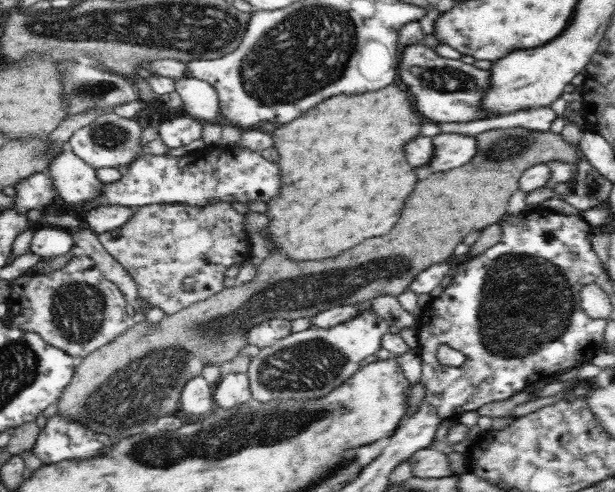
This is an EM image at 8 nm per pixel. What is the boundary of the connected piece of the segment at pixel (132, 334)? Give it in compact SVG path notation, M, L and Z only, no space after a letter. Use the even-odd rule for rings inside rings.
M498 129L491 131L484 131L480 133L476 139L478 140L478 153L472 161L461 165L460 167L455 167L449 170L441 171L440 173L432 173L428 179L420 181L412 199L408 199L404 211L402 211L402 217L398 221L398 225L392 229L392 235L384 235L384 237L378 237L378 239L366 239L362 241L360 245L352 247L350 251L342 251L340 255L336 257L328 257L328 259L318 259L318 261L296 261L296 259L290 259L288 253L284 251L270 251L268 257L264 257L260 262L260 266L257 268L256 275L250 279L250 281L237 282L233 287L224 287L218 293L203 299L202 301L197 301L187 305L186 307L181 307L178 311L174 313L165 313L160 319L159 322L150 322L148 318L140 323L133 323L132 327L128 331L122 332L122 335L118 335L114 341L102 345L99 349L96 349L86 355L86 357L80 358L80 363L76 367L76 371L72 374L70 381L63 387L62 395L57 399L58 402L58 411L57 415L64 418L67 422L76 422L80 425L83 425L88 430L100 432L108 437L128 437L128 435L136 435L136 433L142 433L150 423L154 423L157 419L161 417L168 416L168 413L177 413L181 408L180 399L184 390L184 386L191 379L195 377L202 376L203 371L207 366L221 366L224 363L228 363L234 360L236 356L240 356L240 351L244 347L249 345L249 332L259 323L265 322L270 319L287 319L293 320L298 319L299 317L314 317L318 315L321 311L326 311L326 308L337 306L338 304L353 304L358 302L365 302L371 297L376 297L378 294L388 294L397 296L399 293L402 293L406 288L409 287L410 283L414 281L414 278L424 271L429 265L432 265L434 262L438 263L443 259L446 259L448 256L451 256L453 253L454 247L458 243L462 243L462 239L472 231L472 229L482 229L494 221L499 221L503 217L500 213L504 213L508 207L508 199L510 199L510 193L514 194L514 191L517 190L517 181L518 178L522 175L522 172L525 169L528 169L530 166L538 166L539 164L544 164L550 160L562 164L563 166L571 166L572 163L578 161L580 157L580 144L572 145L568 141L564 141L562 135L556 133L536 133L528 131L526 129ZM484 195L492 195L494 201L492 203L486 203L484 201Z

